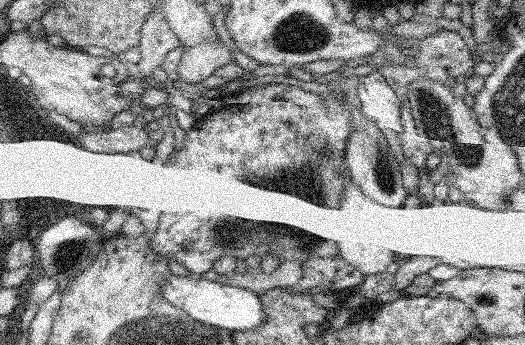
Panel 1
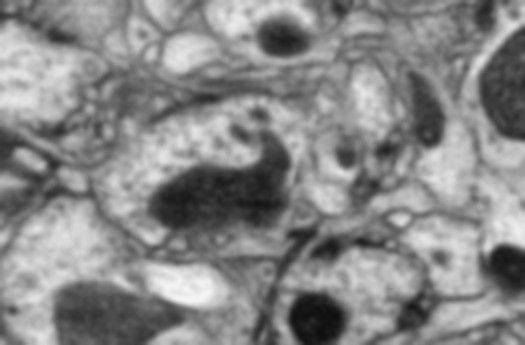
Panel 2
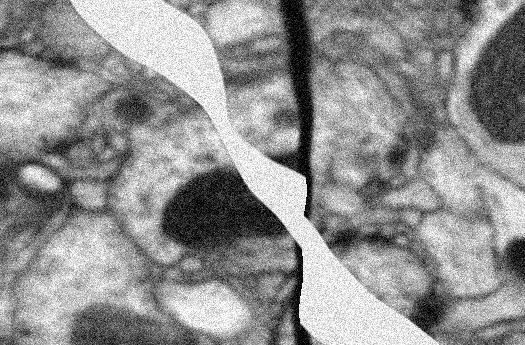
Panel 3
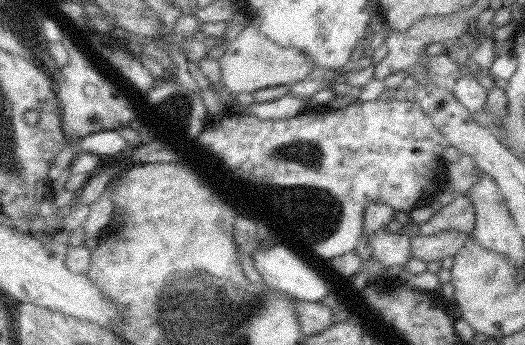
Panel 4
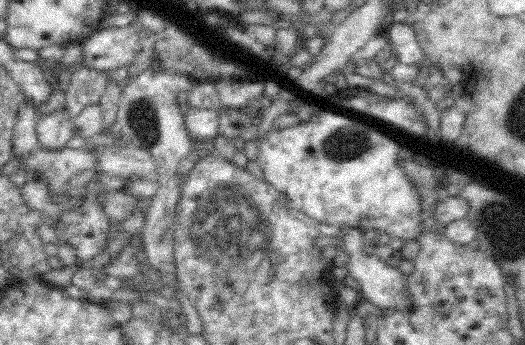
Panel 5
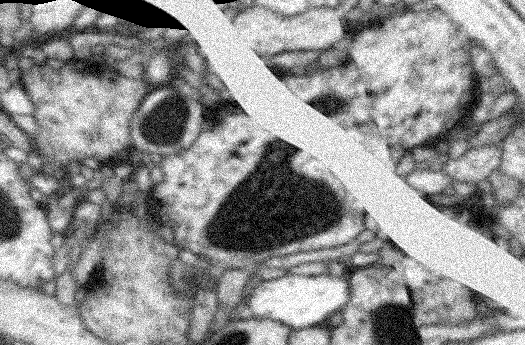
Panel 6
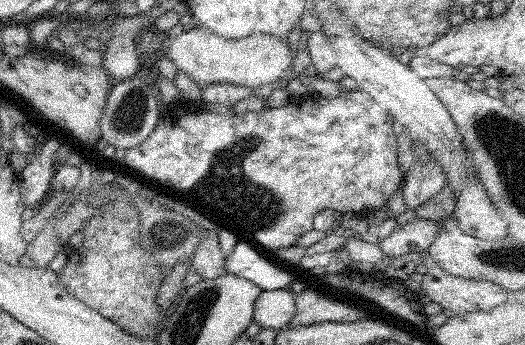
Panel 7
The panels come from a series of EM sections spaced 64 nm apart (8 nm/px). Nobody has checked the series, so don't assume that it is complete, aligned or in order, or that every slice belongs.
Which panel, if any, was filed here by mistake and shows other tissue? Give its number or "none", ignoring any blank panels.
5

